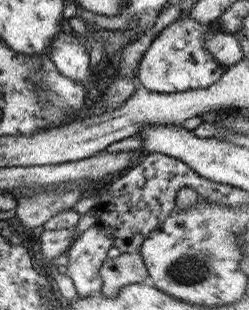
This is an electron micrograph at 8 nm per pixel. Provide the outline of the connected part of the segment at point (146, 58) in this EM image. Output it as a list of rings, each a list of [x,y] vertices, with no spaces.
[[[188,18],[180,20],[180,22],[171,22],[170,19],[164,20],[156,36],[148,45],[148,48],[142,54],[139,60],[137,70],[135,73],[136,78],[147,92],[158,94],[172,94],[176,92],[185,92],[195,89],[206,89],[208,86],[216,83],[220,75],[224,72],[225,68],[221,66],[206,50],[204,50],[204,33],[208,29],[214,29],[214,24],[200,25]]]

